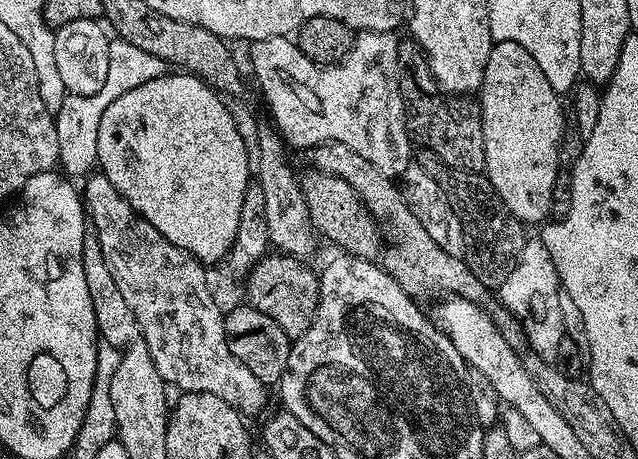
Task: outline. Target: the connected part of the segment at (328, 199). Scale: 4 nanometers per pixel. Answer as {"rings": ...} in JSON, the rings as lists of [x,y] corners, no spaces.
{"rings":[[[309,170],[306,176],[300,177],[301,192],[306,200],[306,208],[309,211],[309,220],[313,223],[314,229],[318,233],[321,232],[337,247],[342,253],[358,256],[364,260],[376,261],[383,252],[383,233],[377,220],[365,208],[364,202],[359,198],[359,194],[351,186],[347,186],[347,182],[343,182],[343,178],[335,178],[326,172],[318,172]]]}

